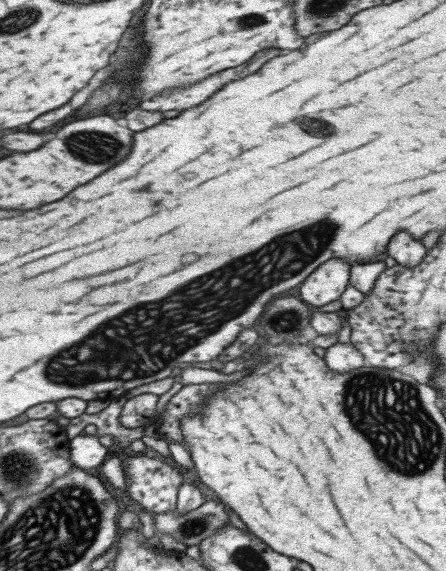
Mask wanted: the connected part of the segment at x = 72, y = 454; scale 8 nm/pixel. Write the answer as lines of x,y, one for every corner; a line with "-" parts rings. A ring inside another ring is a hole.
77,435
68,442
68,453
70,461
76,467
89,471
103,462
108,451
107,447
100,445
98,438
93,435

